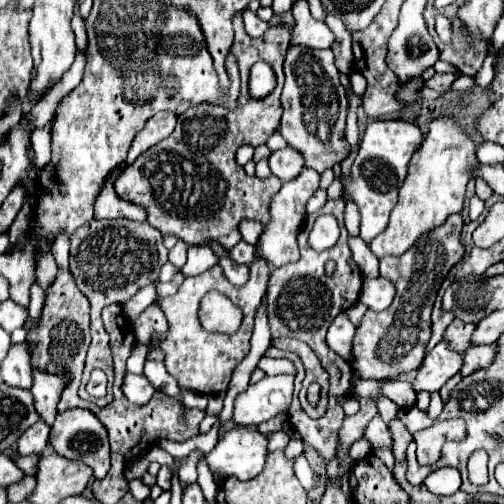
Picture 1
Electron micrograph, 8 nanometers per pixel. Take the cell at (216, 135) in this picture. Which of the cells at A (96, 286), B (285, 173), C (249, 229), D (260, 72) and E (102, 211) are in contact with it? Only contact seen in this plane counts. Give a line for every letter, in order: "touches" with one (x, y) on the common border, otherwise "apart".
A: touches (155, 227)
B: touches (278, 178)
C: touches (248, 219)
D: touches (248, 80)
E: touches (129, 201)

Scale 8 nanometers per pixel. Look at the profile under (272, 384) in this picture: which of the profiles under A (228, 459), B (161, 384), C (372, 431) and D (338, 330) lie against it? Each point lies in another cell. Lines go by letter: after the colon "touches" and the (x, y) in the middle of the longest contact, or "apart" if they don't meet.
A: touches (246, 426)
B: apart
C: apart
D: apart

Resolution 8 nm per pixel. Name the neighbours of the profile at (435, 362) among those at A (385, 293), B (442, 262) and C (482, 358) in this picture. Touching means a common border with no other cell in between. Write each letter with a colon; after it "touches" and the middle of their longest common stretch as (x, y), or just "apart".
A: apart
B: touches (421, 363)
C: touches (462, 363)

